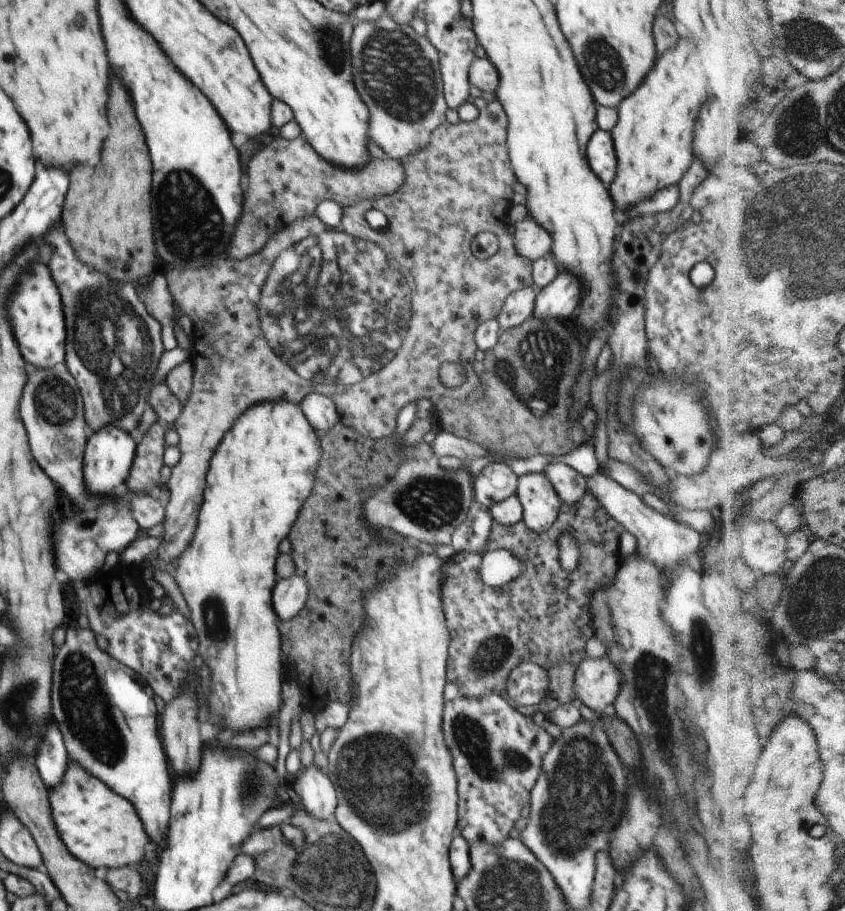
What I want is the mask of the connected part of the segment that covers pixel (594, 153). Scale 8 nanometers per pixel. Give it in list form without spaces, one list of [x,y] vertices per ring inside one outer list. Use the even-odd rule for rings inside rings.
[[[598,130],[590,142],[588,142],[588,162],[592,172],[608,186],[614,180],[616,172],[616,160],[614,143],[610,132]]]

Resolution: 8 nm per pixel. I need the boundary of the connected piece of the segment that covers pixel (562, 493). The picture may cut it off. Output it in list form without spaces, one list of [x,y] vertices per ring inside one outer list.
[[[552,462],[547,466],[544,474],[556,489],[562,504],[569,507],[580,505],[579,502],[588,492],[587,478],[571,469],[567,464]]]

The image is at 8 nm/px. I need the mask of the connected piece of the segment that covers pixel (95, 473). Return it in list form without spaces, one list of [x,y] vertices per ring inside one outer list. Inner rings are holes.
[[[114,425],[102,427],[90,436],[82,456],[82,472],[86,480],[86,490],[95,497],[114,494],[126,486],[132,468],[137,445],[134,435],[128,434]]]

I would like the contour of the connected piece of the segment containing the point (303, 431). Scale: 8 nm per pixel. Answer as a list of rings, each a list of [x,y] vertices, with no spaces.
[[[278,399],[278,402],[270,402],[264,401],[262,404],[258,403],[258,406],[249,406],[250,410],[246,410],[246,414],[242,414],[242,418],[238,418],[238,422],[234,421],[234,426],[232,426],[232,430],[228,430],[226,434],[222,437],[221,443],[217,446],[217,449],[214,451],[214,458],[212,458],[212,462],[210,462],[210,470],[208,470],[208,474],[206,475],[206,492],[204,492],[204,504],[202,504],[202,510],[200,510],[200,520],[198,520],[198,528],[196,528],[196,536],[194,536],[194,542],[190,544],[190,548],[183,551],[183,553],[175,560],[172,568],[174,568],[174,572],[172,572],[172,576],[174,576],[174,580],[178,582],[178,586],[180,586],[180,590],[182,590],[182,594],[184,594],[184,598],[186,598],[186,602],[188,602],[188,606],[190,606],[190,612],[192,612],[192,622],[194,622],[194,628],[196,628],[196,632],[198,632],[198,638],[200,638],[200,654],[202,654],[202,658],[204,658],[204,662],[210,666],[210,670],[212,670],[212,694],[210,694],[210,708],[212,708],[212,712],[224,722],[224,726],[226,728],[232,728],[234,732],[242,732],[242,730],[248,730],[250,726],[252,726],[252,722],[258,722],[258,720],[266,720],[266,722],[270,722],[272,718],[274,718],[274,724],[276,724],[276,718],[278,718],[278,712],[283,706],[282,701],[282,690],[281,690],[281,661],[280,654],[281,651],[281,636],[280,631],[278,630],[279,618],[277,617],[276,612],[274,612],[274,608],[272,608],[272,589],[274,585],[277,583],[278,578],[276,574],[275,564],[277,561],[277,556],[279,555],[279,546],[282,540],[288,538],[291,528],[293,524],[296,522],[297,518],[300,516],[302,505],[306,502],[306,499],[310,496],[314,486],[315,480],[317,478],[317,470],[319,468],[319,463],[322,458],[322,447],[321,447],[321,435],[316,432],[315,428],[309,424],[308,419],[305,417],[304,411],[301,409],[300,405],[289,403],[284,399]]]

